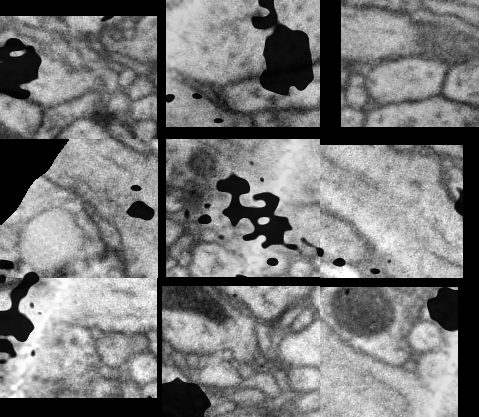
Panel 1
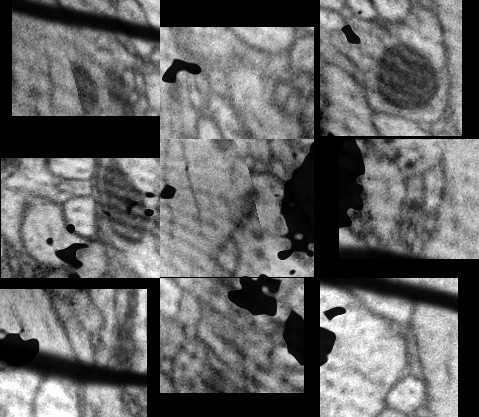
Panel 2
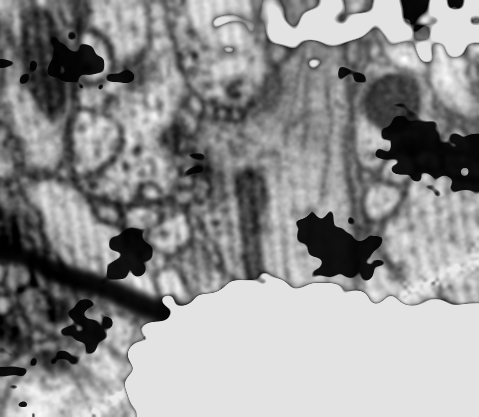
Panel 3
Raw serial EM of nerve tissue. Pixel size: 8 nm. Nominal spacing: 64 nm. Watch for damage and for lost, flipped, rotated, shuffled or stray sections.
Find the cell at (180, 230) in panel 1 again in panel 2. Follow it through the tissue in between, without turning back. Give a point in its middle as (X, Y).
(31, 180)

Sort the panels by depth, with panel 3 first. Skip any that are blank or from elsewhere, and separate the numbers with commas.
3, 2, 1

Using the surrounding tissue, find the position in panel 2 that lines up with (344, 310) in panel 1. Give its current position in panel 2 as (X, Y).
(426, 90)

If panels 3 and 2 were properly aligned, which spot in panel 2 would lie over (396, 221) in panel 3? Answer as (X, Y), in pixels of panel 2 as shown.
(384, 377)

